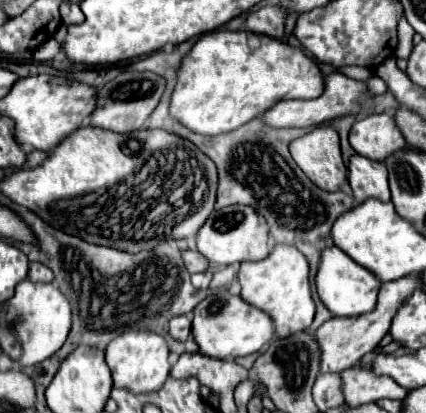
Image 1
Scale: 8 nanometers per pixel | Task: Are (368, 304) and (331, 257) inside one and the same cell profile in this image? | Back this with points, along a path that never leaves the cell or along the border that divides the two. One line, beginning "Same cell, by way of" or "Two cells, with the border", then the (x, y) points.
Same cell, by way of (337, 283)

